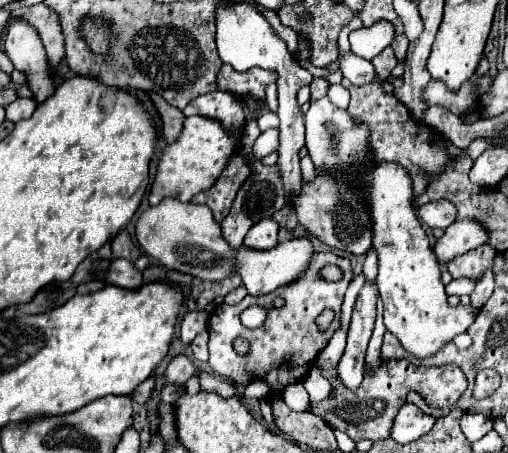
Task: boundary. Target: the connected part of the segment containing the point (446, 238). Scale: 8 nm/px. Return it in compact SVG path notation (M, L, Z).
M462 220L462 222L454 222L444 232L444 236L436 240L434 254L438 256L438 262L446 266L448 260L454 260L464 252L474 250L484 242L488 242L488 232L474 220Z

